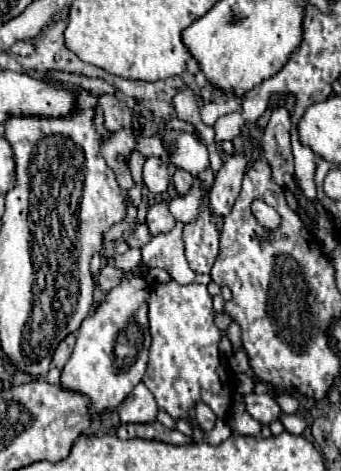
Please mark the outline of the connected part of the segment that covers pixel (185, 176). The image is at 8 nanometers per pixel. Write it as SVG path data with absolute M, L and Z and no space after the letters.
M177 170L173 176L173 182L175 182L175 188L185 188L185 194L187 194L191 184L193 184L193 176L185 170Z

